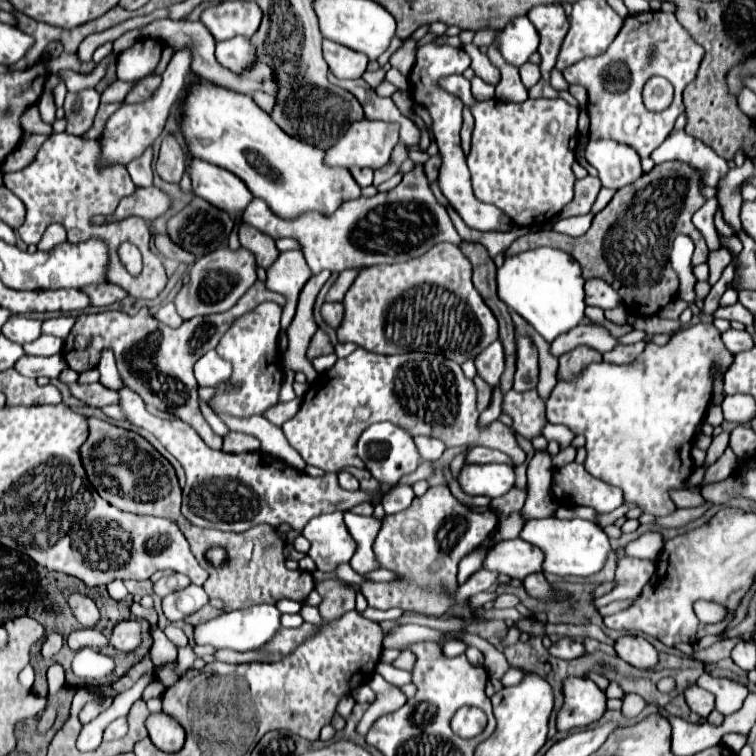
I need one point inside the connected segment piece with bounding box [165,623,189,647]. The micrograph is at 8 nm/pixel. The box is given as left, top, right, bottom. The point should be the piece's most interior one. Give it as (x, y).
(172, 631)

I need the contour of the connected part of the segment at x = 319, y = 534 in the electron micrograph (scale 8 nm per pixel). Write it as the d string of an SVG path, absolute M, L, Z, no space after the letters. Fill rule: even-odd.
M341 511L313 517L301 535L311 543L309 557L323 573L333 573L337 565L347 563L355 553L355 541L343 523Z

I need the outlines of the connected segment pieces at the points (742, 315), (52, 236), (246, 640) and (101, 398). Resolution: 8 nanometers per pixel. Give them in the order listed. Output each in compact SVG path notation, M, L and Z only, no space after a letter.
M735 303L735 305L729 305L729 307L719 307L715 311L715 317L721 317L721 319L735 319L735 321L741 321L743 325L753 325L755 317L753 313L749 313L749 309L745 309L741 303Z
M53 223L53 225L49 225L49 229L45 229L45 233L43 233L43 237L41 237L41 241L39 241L37 247L39 247L41 251L49 251L49 249L53 249L55 245L59 245L59 243L65 241L65 239L67 239L65 227Z
M257 603L245 609L237 609L225 615L219 615L203 625L195 627L197 645L213 645L217 649L235 649L235 651L255 651L271 641L281 629L281 611L269 603Z
M73 381L73 383L69 383L69 391L71 391L73 397L81 399L83 403L87 403L91 407L103 407L103 405L119 401L117 391L105 389L99 381L97 383L79 383L79 381Z

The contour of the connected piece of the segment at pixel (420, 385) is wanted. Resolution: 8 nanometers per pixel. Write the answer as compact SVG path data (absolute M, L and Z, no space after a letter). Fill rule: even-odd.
M357 347L351 355L337 359L337 363L321 373L309 387L309 391L303 397L301 409L283 423L283 433L291 447L305 459L307 465L319 467L325 473L341 471L345 465L353 467L365 467L361 459L355 459L355 445L363 429L367 429L371 423L377 421L389 421L403 429L407 429L411 435L429 435L441 439L447 447L477 447L485 445L491 449L499 449L505 455L511 457L513 465L521 465L525 461L523 449L517 445L517 439L513 431L493 421L491 425L479 427L479 411L477 411L477 389L471 379L467 379L461 371L461 365L455 361L449 361L447 357L433 355L433 353L403 353L403 355L377 355L363 347Z

